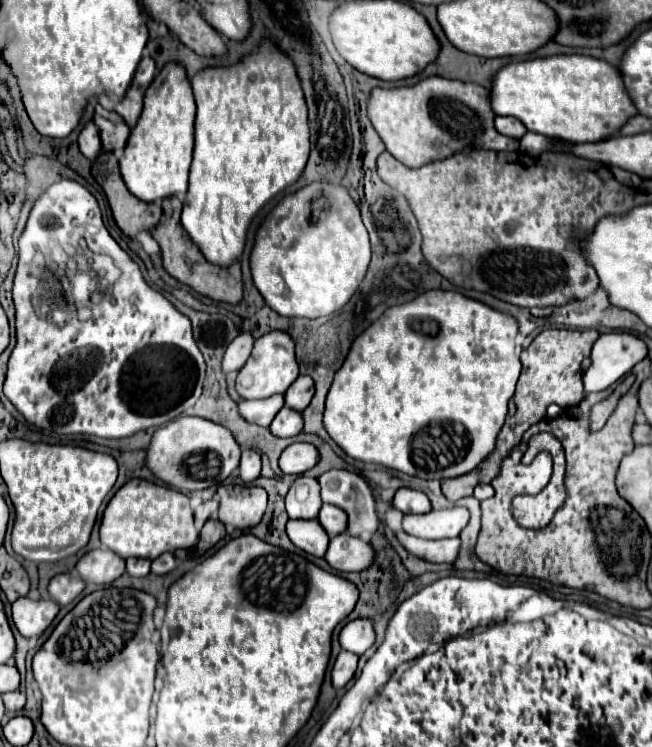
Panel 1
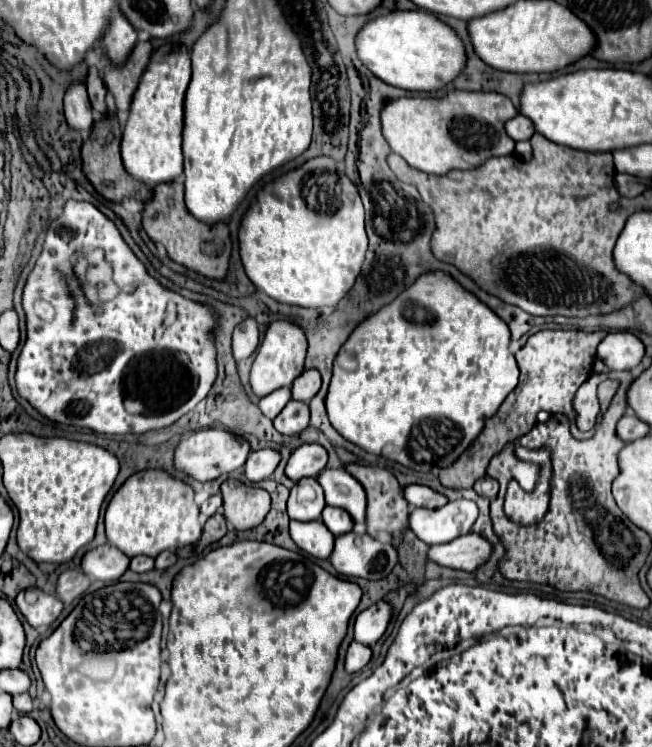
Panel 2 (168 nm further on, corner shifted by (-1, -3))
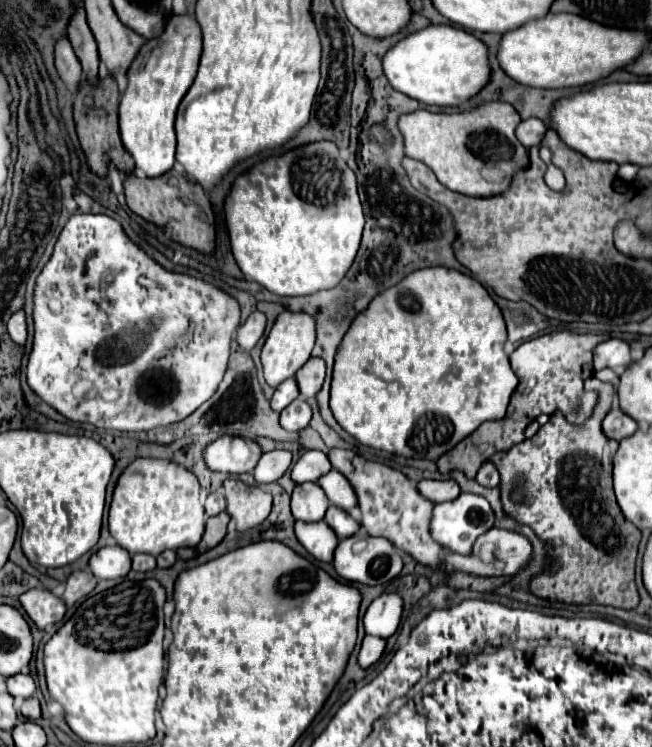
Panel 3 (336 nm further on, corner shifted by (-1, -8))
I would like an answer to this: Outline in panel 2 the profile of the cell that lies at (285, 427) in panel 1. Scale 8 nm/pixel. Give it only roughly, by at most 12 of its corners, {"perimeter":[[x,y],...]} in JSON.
{"perimeter":[[290,401],[274,419],[282,435],[308,427],[308,405]]}

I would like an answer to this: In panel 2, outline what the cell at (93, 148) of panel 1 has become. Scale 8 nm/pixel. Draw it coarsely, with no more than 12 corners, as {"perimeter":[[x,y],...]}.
{"perimeter":[[86,87],[66,91],[64,113],[70,129],[90,135],[94,113]]}

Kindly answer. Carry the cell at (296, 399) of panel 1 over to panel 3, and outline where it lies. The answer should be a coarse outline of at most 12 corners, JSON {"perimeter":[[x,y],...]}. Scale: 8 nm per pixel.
{"perimeter":[[312,356],[296,380],[302,398],[310,400],[322,388],[326,364]]}

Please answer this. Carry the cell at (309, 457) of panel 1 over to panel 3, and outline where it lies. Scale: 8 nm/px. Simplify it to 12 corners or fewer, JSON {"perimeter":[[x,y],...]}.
{"perimeter":[[308,450],[292,468],[296,484],[330,472],[324,452]]}

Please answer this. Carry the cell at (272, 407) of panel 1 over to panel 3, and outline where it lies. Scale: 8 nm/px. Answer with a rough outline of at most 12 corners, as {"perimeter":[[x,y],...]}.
{"perimeter":[[296,378],[276,388],[270,404],[282,412],[300,396]]}

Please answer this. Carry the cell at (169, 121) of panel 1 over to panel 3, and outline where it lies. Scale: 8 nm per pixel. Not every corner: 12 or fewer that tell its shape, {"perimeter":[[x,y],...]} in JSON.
{"perimeter":[[172,14],[128,70],[118,120],[136,174],[174,166],[202,34]]}

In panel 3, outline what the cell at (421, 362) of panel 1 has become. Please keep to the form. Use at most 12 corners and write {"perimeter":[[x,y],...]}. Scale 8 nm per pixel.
{"perimeter":[[420,268],[344,334],[330,408],[438,460],[518,384],[498,304]]}

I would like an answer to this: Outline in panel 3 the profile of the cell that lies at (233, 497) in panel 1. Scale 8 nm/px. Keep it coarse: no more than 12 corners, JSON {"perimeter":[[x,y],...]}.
{"perimeter":[[234,478],[224,482],[226,512],[236,530],[262,524],[270,492]]}

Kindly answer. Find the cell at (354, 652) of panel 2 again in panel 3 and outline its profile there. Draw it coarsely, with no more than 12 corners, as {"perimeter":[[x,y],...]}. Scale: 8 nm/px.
{"perimeter":[[366,636],[358,664],[368,668],[382,656],[384,638]]}

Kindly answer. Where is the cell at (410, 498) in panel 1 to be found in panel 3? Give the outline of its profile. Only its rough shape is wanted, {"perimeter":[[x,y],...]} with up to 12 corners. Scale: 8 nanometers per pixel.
{"perimeter":[[422,480],[418,490],[434,504],[460,494],[456,480]]}

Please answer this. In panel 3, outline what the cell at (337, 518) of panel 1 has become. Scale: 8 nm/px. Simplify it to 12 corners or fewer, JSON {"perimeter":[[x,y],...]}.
{"perimeter":[[330,506],[324,522],[338,538],[354,536],[360,524],[340,508]]}

